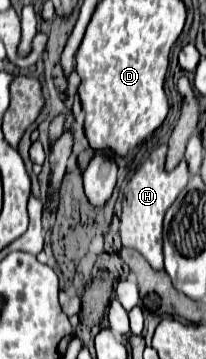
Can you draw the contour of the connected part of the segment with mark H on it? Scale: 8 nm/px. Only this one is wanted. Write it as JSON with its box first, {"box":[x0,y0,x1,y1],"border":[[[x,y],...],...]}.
{"box":[121,147,189,269],"border":[[[167,147],[155,149],[149,159],[137,169],[133,179],[125,187],[123,199],[123,213],[121,213],[121,241],[123,247],[131,247],[139,251],[153,269],[163,269],[163,215],[183,191],[189,181],[187,163],[181,161],[171,173],[165,171],[165,153]]]}

